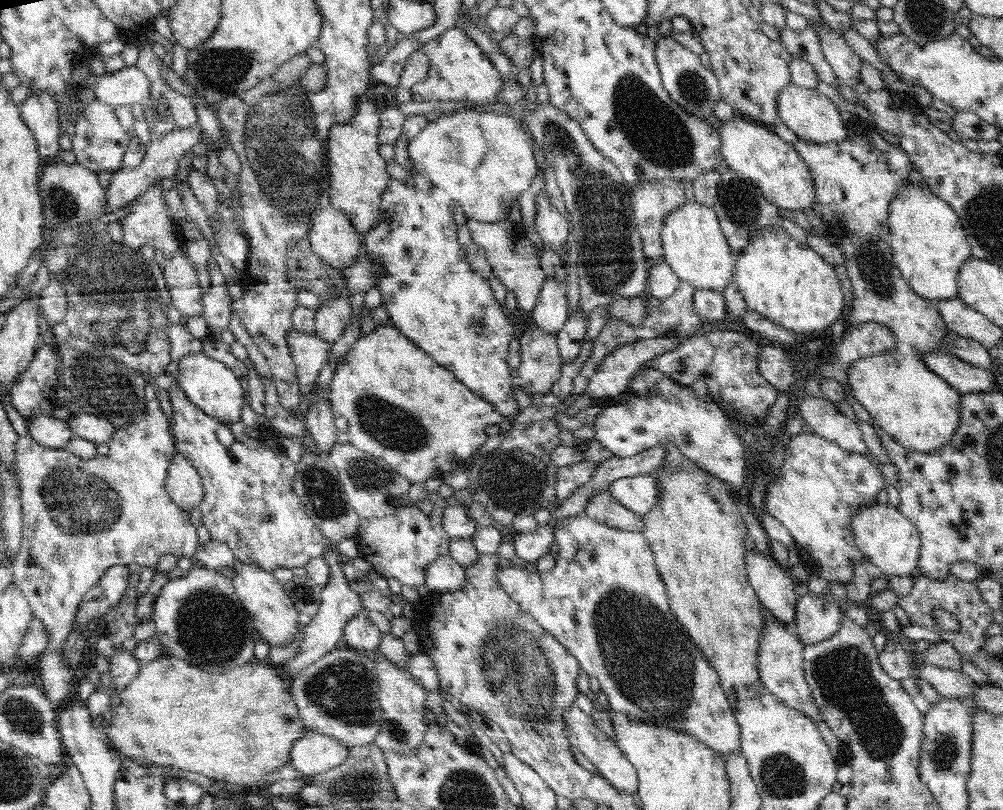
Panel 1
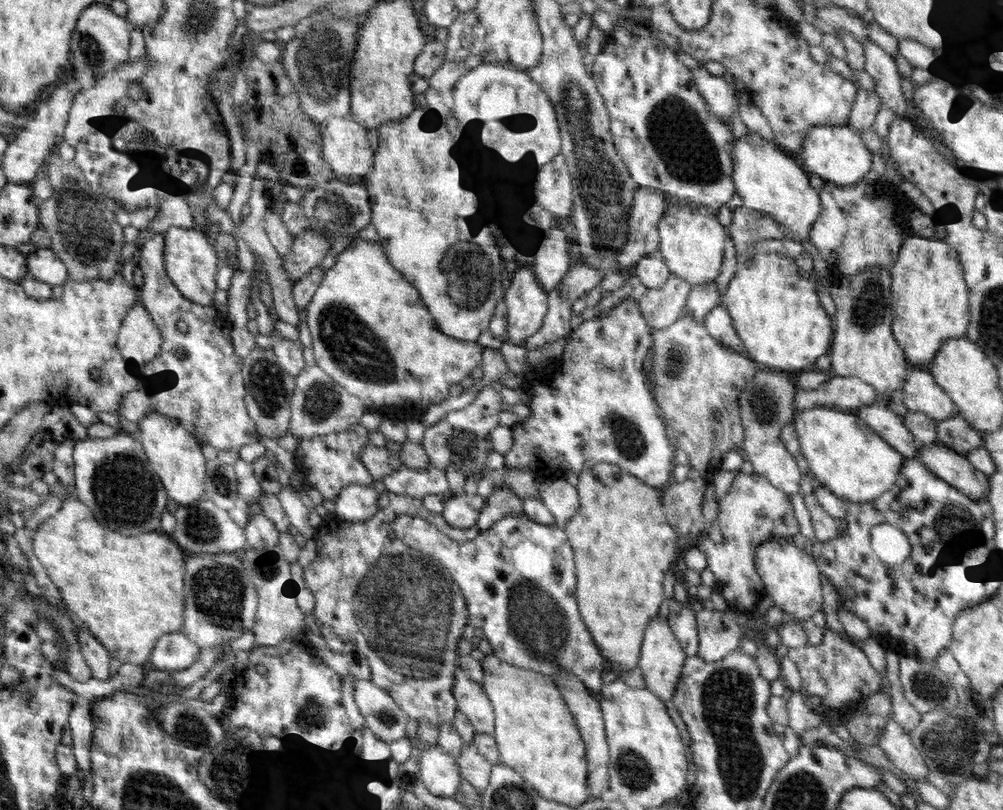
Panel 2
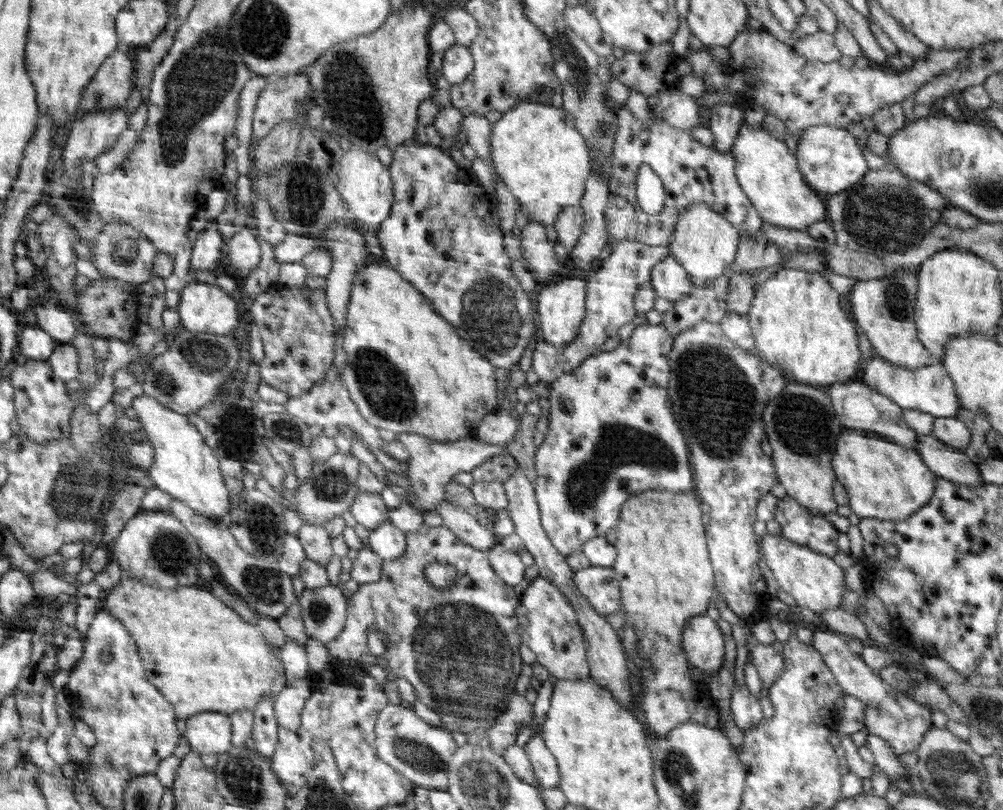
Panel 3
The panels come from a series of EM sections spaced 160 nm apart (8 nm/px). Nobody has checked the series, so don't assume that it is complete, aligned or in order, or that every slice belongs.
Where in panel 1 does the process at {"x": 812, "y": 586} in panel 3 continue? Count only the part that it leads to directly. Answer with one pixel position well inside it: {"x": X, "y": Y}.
{"x": 890, "y": 540}

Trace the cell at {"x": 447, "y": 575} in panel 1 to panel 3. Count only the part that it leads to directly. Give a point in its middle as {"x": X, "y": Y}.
{"x": 387, "y": 541}

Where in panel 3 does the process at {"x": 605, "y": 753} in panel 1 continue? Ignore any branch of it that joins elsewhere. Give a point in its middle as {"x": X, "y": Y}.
{"x": 546, "y": 770}

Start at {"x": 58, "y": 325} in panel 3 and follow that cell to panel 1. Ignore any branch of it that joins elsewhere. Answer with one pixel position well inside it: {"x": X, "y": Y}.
{"x": 96, "y": 429}

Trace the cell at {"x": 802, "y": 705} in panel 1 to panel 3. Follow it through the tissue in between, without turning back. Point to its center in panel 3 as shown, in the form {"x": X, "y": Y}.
{"x": 703, "y": 644}

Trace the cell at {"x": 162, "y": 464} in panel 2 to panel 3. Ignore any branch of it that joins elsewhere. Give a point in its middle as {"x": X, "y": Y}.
{"x": 184, "y": 467}

